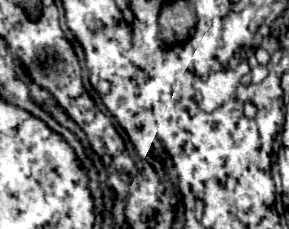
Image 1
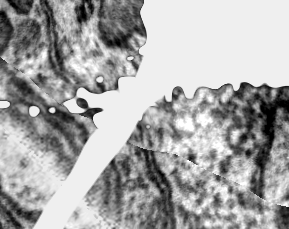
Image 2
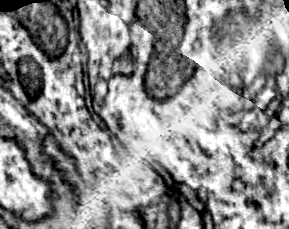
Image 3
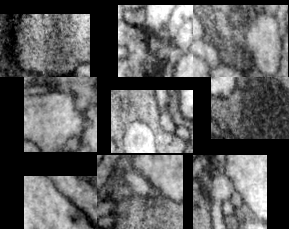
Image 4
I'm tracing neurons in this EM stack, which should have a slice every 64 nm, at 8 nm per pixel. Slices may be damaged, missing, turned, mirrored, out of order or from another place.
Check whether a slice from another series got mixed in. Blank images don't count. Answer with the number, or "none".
4

